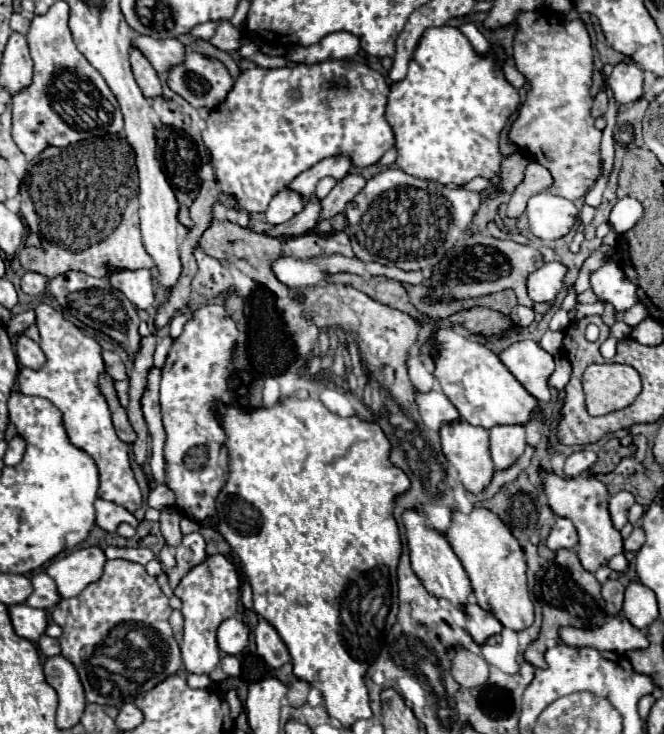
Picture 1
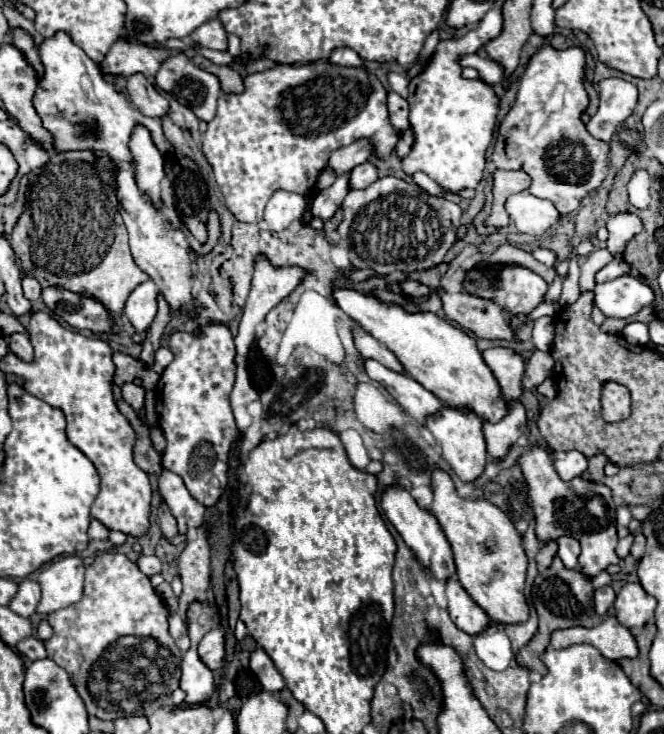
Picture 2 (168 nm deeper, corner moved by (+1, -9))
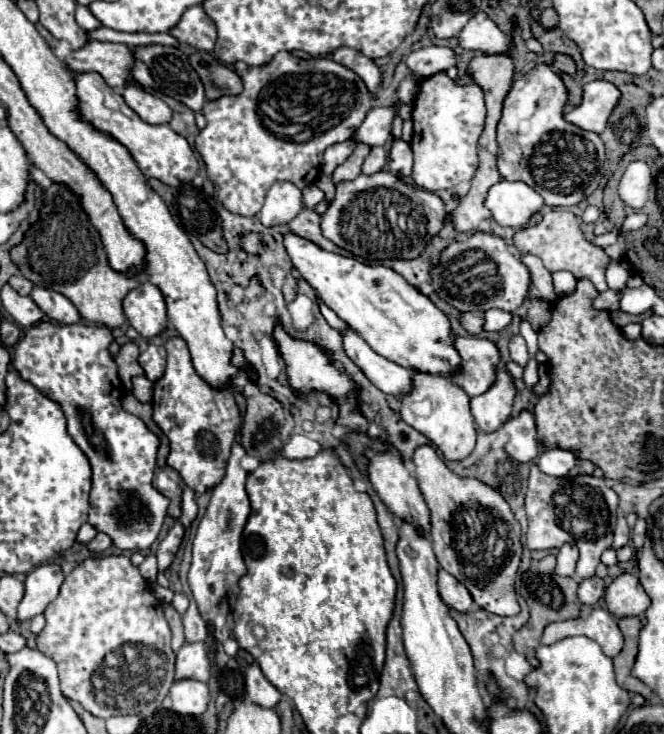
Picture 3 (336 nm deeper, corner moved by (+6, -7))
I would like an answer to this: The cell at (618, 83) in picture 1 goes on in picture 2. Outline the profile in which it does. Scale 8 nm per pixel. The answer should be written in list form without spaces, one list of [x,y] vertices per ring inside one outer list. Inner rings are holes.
[[[604,79],[598,83],[598,95],[598,111],[590,117],[586,129],[596,139],[610,142],[616,127],[632,115],[638,101],[638,91],[624,79]]]

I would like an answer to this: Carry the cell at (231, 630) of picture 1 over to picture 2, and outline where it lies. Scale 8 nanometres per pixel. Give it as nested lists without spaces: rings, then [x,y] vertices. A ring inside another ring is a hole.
[[[212,629],[198,643],[198,657],[210,669],[216,671],[224,663],[224,631]]]

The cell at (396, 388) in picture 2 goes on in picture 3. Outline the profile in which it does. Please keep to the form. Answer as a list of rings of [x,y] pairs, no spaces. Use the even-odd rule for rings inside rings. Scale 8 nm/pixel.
[[[347,331],[343,335],[343,347],[347,357],[365,373],[365,377],[383,393],[393,397],[403,397],[411,393],[413,373],[397,363],[387,361],[377,355],[355,331]]]

